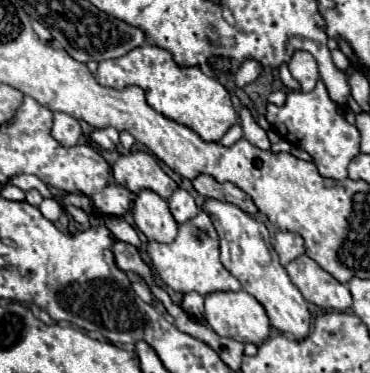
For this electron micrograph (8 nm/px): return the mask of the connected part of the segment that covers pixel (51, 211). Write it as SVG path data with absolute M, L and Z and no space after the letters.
M47 197L41 201L39 211L41 211L49 221L57 221L59 215L63 213L63 211L61 211L61 205L59 205L55 199L47 199Z

